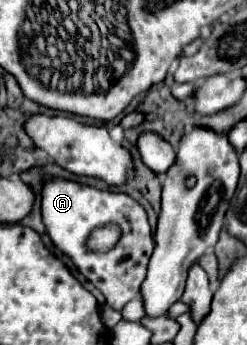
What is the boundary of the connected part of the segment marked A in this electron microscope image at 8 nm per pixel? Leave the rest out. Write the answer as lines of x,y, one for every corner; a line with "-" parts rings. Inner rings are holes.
44,177
40,209
46,233
50,235
56,249
60,249
74,261
78,271
106,297
106,305
120,311
128,301
140,295
140,283
146,277
146,267
154,249
154,239
148,223
148,213
136,199
132,199
128,193
80,185
62,177
-
104,223
120,225
122,239
108,253
88,253
84,241
88,239
94,227

